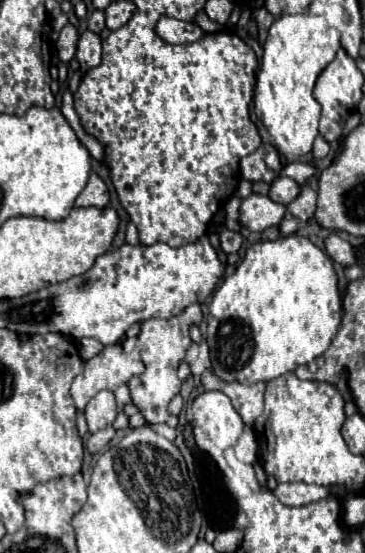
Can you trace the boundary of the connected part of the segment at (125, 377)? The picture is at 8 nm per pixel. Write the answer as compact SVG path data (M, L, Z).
M119 343L103 347L101 353L85 361L85 371L73 379L73 403L79 411L83 411L87 401L95 397L95 393L99 393L101 389L117 389L119 385L127 383L135 375L141 375L143 371L145 365L125 355Z

